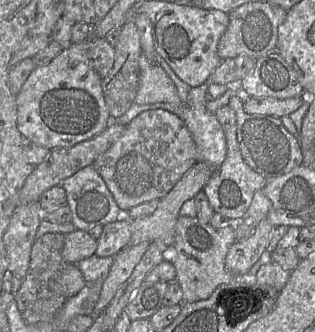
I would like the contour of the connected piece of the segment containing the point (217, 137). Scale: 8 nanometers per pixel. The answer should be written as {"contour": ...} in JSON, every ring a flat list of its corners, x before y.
{"contour":[[207,80,200,86,192,87,189,92,189,99,187,103,182,103,179,106,173,106,169,103,155,103,139,105,134,103,128,111,117,119,113,119,117,123,127,126,134,118,144,111,154,109,167,110,178,117,180,117,186,124,187,128,191,132,194,142,197,147,197,161,203,161,208,163,213,169,217,169,225,160,227,154,226,137,223,128,217,120,215,114,212,114,206,107,206,93,210,85,207,84]]}

